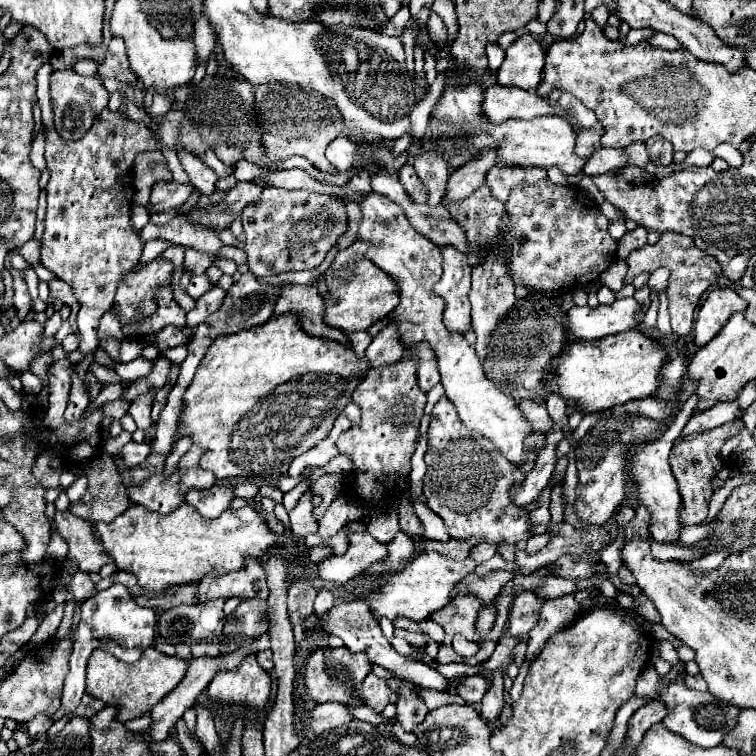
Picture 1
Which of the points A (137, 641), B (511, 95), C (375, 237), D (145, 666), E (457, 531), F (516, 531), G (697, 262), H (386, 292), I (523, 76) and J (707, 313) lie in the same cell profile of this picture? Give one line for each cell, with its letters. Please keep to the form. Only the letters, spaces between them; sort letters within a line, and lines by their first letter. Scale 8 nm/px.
A
B
C
D
E F
G
H
I
J

